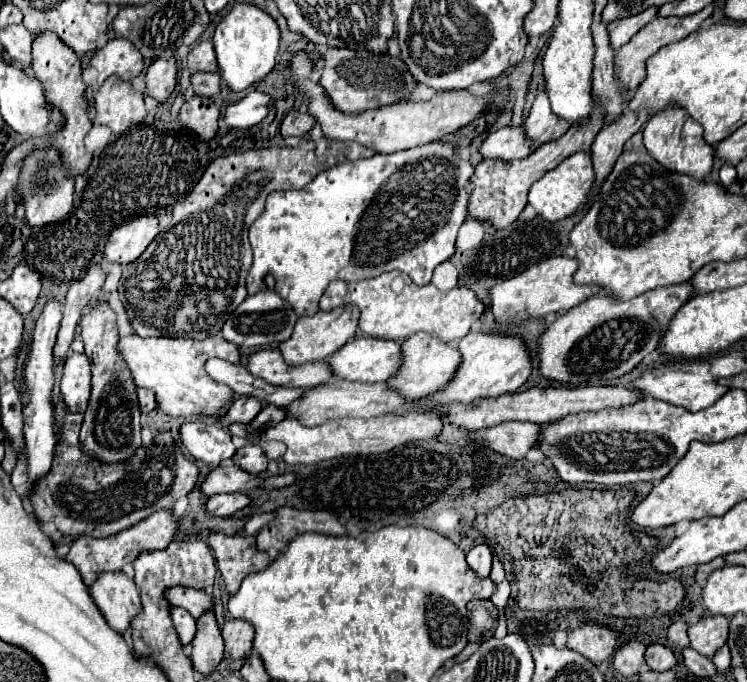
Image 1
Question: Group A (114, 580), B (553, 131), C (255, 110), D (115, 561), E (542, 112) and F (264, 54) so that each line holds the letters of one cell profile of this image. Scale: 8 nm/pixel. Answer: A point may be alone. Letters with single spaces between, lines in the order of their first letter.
A
B E
C
D
F

